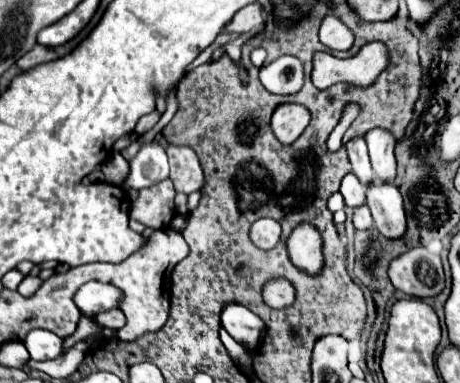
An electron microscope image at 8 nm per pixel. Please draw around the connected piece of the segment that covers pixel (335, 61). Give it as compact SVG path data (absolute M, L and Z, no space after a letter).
M381 43L365 45L355 57L349 59L339 59L331 53L319 51L313 57L311 79L317 89L329 89L335 83L367 87L379 77L387 63L387 47L383 47Z

